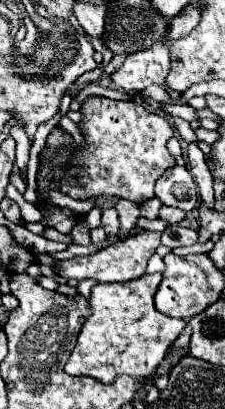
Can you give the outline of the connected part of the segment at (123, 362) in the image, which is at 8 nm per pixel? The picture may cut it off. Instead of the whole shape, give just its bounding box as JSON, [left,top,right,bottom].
[64,274,186,382]

